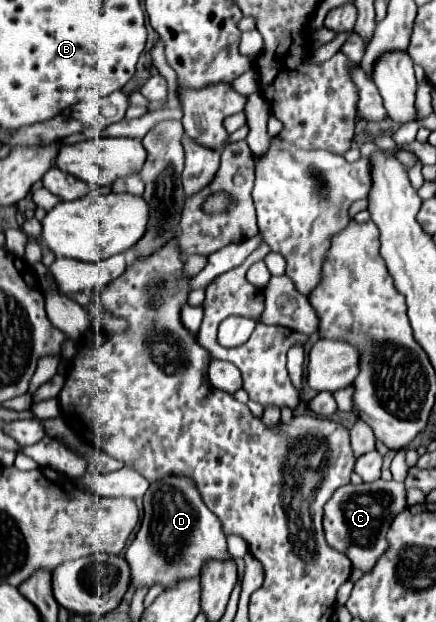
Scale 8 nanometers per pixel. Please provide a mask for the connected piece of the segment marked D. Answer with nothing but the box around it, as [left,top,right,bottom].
[124,479,232,589]

